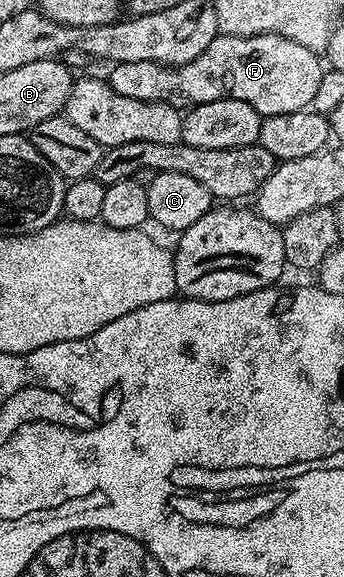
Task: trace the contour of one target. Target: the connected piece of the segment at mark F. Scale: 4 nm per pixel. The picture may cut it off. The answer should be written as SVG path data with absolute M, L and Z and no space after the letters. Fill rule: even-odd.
M218 34L217 39L211 41L205 52L185 67L170 69L160 63L118 63L110 70L113 72L107 75L107 82L115 89L115 93L119 93L124 99L137 99L140 103L156 103L166 99L178 109L188 109L199 103L234 99L247 101L247 105L251 105L251 109L255 109L263 117L290 115L313 106L313 98L319 90L323 70L323 63L317 59L320 59L318 52L278 35L252 35L248 39Z

